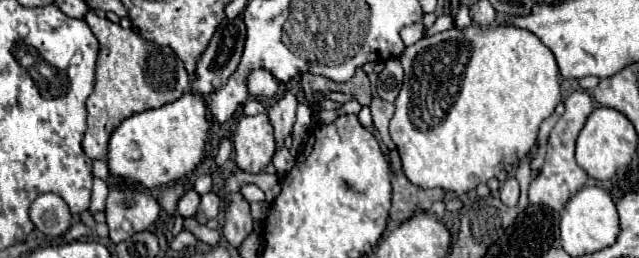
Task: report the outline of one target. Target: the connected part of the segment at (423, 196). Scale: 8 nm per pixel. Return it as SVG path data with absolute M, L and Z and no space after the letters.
M391 152L391 164L393 164L393 170L395 170L395 176L393 176L393 204L391 204L391 212L389 212L391 220L405 222L415 212L429 210L433 202L443 200L443 196L445 196L443 190L439 190L439 188L437 190L423 190L423 188L413 186L405 178L397 152Z

